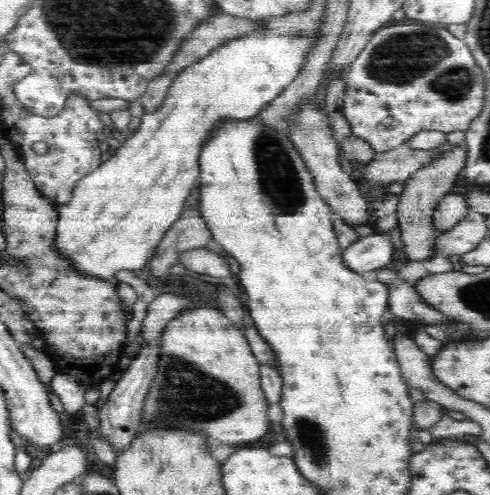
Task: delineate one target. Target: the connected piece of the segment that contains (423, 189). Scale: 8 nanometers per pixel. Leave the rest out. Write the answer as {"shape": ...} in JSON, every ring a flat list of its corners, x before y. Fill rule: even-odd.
{"shape":[[454,148,448,150,446,154,432,159,432,162,424,163,420,170,417,170,405,182,404,189,399,195,399,204,397,210,398,226,401,231,401,237,404,242,405,254,410,261,423,261,433,257,435,250,436,230,433,226,433,213,438,206,438,202,450,191,454,182,459,178,460,173,465,168,466,148]]}

